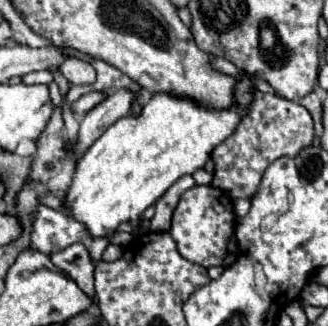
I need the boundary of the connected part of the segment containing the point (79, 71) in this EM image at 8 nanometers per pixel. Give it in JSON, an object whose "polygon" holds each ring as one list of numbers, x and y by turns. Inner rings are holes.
{"polygon":[[67,56,65,62,59,66,59,72,71,82,71,84,93,84,95,82,95,70,89,62,77,58,77,56]]}

